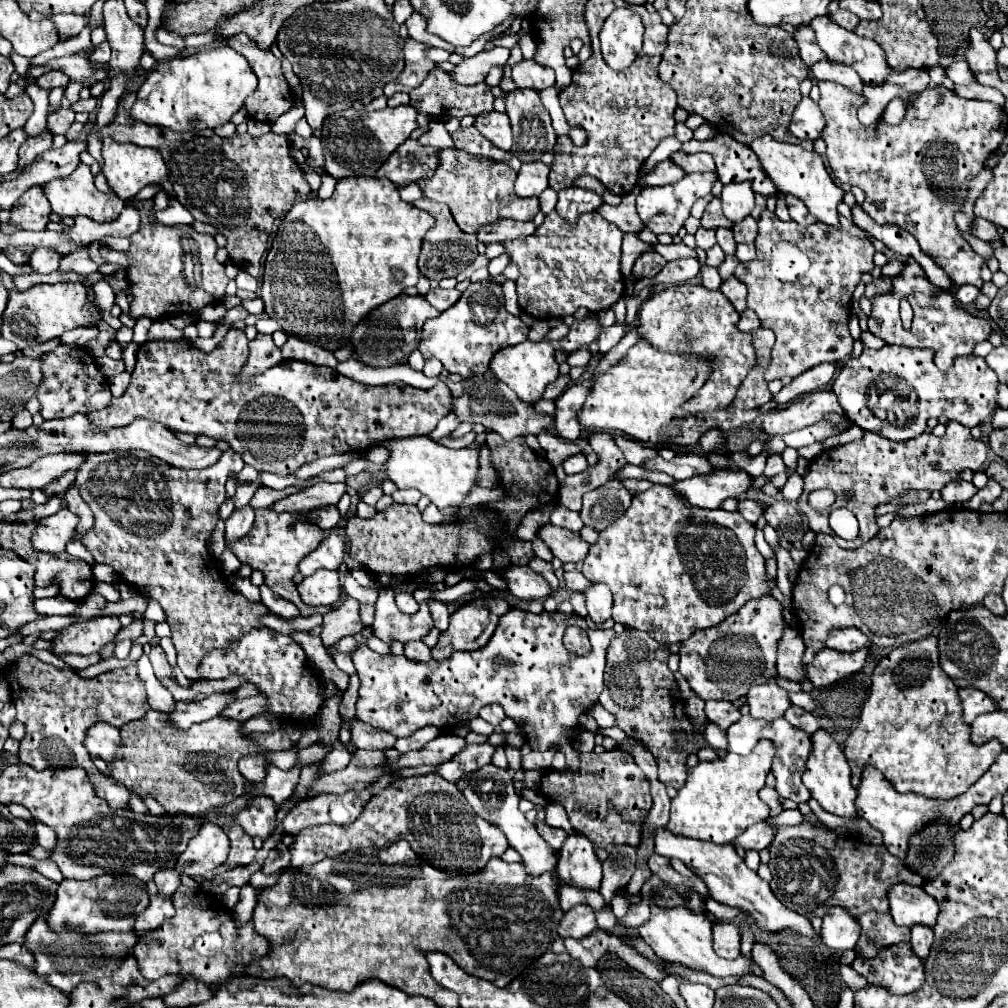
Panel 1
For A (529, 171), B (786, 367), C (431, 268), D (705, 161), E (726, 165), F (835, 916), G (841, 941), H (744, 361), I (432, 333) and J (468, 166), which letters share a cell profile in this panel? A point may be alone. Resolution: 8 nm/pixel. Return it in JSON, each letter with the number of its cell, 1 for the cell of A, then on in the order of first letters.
{"A":1,"B":2,"C":3,"D":4,"E":5,"F":6,"G":6,"H":7,"I":8,"J":9}

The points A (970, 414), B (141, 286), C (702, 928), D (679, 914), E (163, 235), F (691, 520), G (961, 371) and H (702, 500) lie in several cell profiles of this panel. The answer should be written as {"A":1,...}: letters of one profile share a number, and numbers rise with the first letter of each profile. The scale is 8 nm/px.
{"A":1,"B":2,"C":3,"D":3,"E":2,"F":4,"G":1,"H":5}

